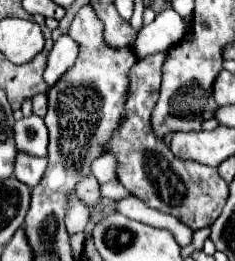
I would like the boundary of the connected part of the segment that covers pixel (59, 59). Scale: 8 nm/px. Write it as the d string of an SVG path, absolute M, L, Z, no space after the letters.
M61 35L55 41L53 49L49 51L47 69L45 69L45 81L49 85L53 85L75 63L75 55L77 55L77 43L71 41L69 35Z

